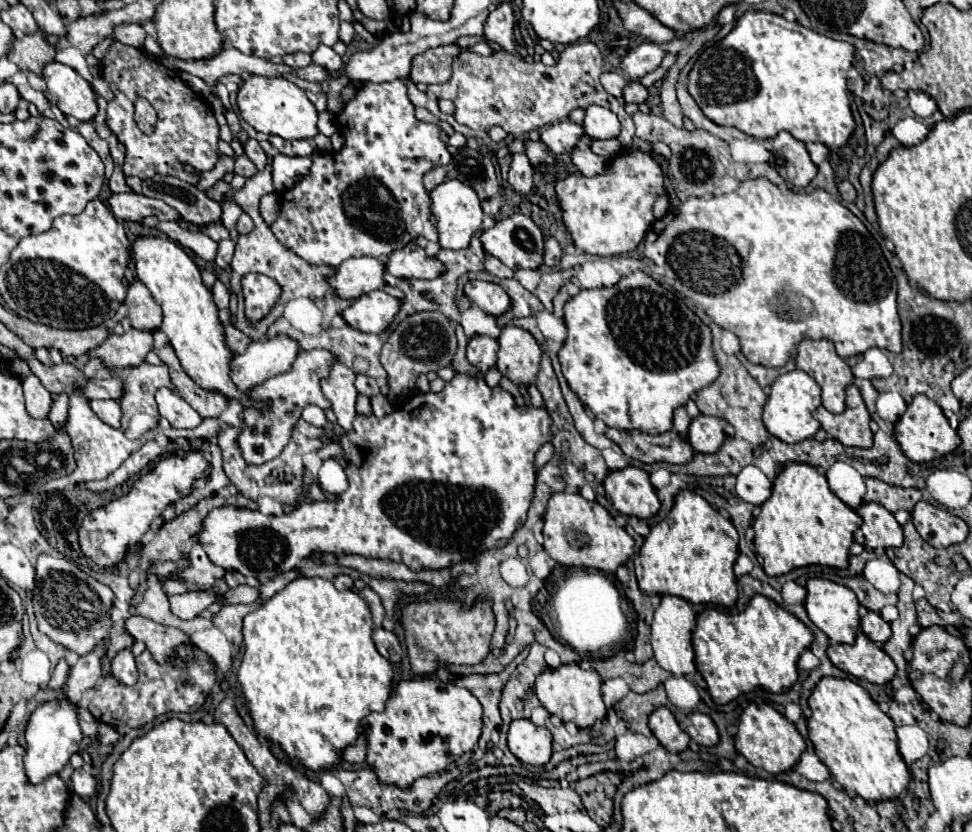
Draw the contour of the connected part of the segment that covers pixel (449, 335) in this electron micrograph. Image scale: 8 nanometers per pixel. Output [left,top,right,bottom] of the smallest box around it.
[381,310,457,398]

